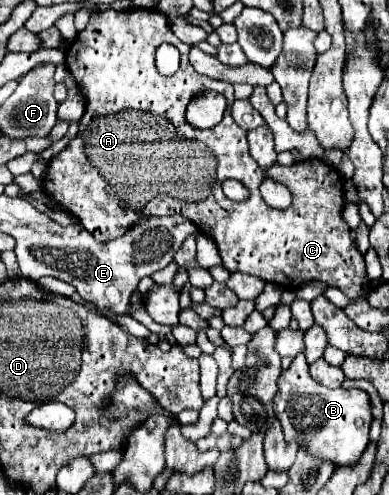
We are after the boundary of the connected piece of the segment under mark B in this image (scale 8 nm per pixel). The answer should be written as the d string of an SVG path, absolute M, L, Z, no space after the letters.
M298 355L292 365L280 373L278 393L274 397L274 413L282 423L288 443L298 443L300 449L306 447L310 455L318 455L318 459L330 459L330 463L336 467L352 467L352 463L358 463L370 443L370 395L362 389L328 389L318 385L308 375L308 363L304 355Z

